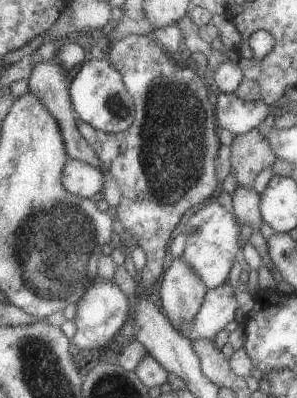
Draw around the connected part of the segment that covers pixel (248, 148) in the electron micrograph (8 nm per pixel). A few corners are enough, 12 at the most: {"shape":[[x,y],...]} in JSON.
{"shape":[[257,128],[234,134],[230,176],[236,187],[254,178],[276,157]]}

